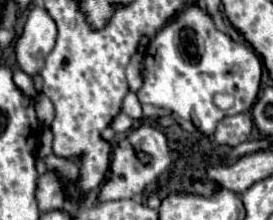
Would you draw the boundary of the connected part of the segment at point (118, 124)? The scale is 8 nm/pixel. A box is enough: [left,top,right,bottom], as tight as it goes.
[111,113,133,133]

